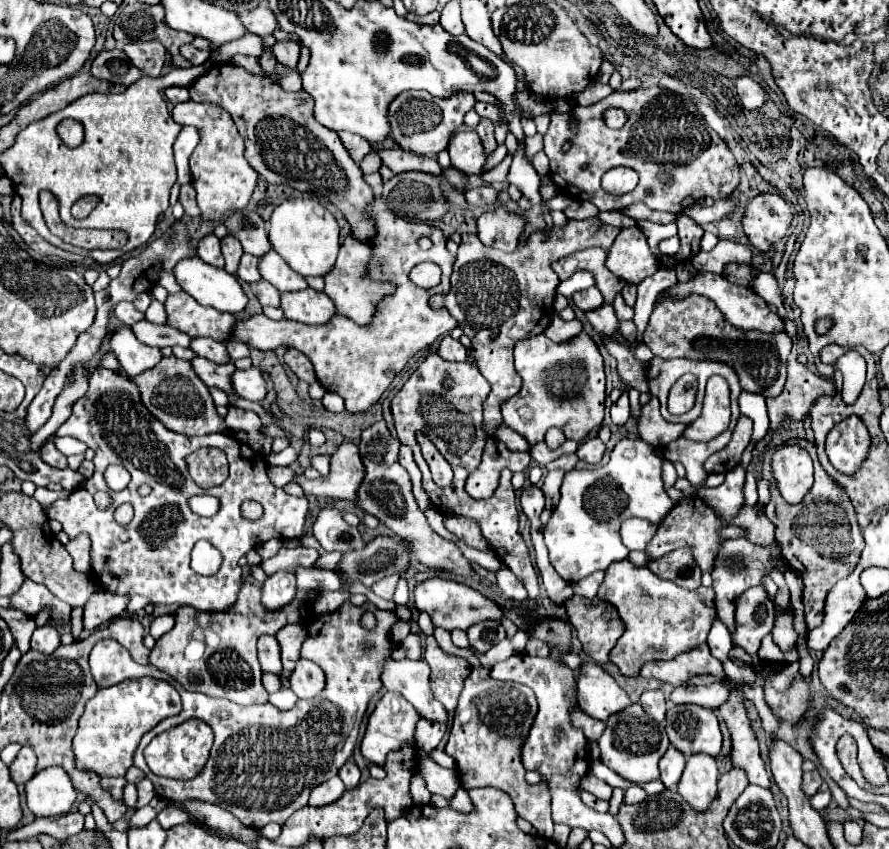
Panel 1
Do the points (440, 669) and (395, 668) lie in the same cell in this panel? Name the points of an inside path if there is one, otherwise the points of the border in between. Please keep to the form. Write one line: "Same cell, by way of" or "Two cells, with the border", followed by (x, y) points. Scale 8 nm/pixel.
Two cells, with the border (422, 658), (425, 658), (425, 661), (431, 668), (430, 684), (433, 695), (437, 701), (441, 702), (441, 705), (445, 707), (448, 713)

